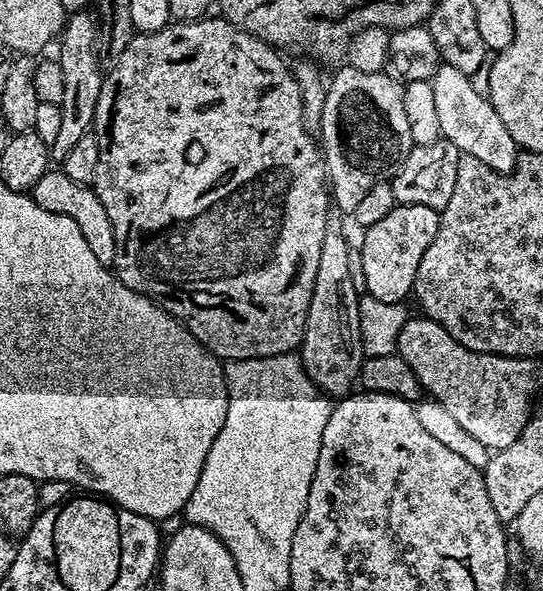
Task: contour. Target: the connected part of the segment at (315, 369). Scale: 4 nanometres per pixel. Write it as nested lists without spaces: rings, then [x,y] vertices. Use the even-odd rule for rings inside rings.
[[[335,211],[327,217],[327,230],[325,239],[321,239],[321,259],[317,259],[317,279],[301,346],[303,369],[311,376],[311,382],[332,399],[342,399],[352,392],[365,360],[359,322],[361,291],[353,287],[353,274],[349,271],[349,255],[353,249],[347,246],[342,220],[344,218]]]

